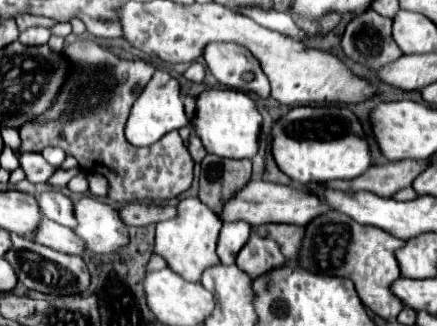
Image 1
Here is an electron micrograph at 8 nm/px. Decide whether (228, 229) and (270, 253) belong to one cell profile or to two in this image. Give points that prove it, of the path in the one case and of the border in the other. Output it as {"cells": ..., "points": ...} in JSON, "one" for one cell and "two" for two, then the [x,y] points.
{"cells":"two","points":[[236,263],[237,255],[240,253],[240,250],[244,248],[245,243],[248,243],[248,240],[250,239],[252,232]]}

